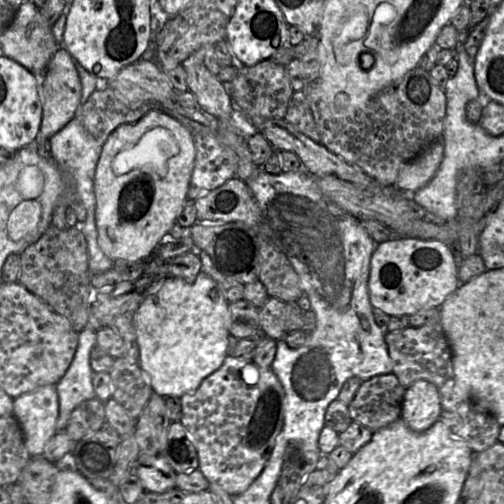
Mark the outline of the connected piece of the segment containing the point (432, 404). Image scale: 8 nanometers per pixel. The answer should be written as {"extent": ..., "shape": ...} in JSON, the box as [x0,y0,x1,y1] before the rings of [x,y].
{"extent":[401,380,441,432],"shape":[[[418,380],[406,388],[401,418],[415,432],[429,429],[441,416],[441,400],[437,387]]]}

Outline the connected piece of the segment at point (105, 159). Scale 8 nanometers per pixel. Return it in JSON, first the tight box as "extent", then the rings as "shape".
{"extent":[94,109,196,262],"shape":[[[152,109],[134,123],[125,123],[118,126],[107,138],[102,147],[100,159],[98,160],[94,191],[96,197],[96,225],[98,229],[99,244],[104,253],[113,261],[137,262],[143,258],[149,258],[156,254],[156,249],[161,244],[163,237],[170,237],[169,231],[177,223],[177,218],[183,210],[187,199],[188,187],[194,167],[196,156],[193,135],[178,120],[159,110]]]}

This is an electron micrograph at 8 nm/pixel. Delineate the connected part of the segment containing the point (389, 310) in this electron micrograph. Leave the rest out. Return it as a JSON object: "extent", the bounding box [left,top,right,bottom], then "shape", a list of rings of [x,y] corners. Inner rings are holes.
{"extent":[368,235,458,317],"shape":[[[398,235],[376,243],[368,279],[369,298],[373,308],[390,317],[411,316],[422,310],[439,309],[458,287],[458,254],[451,244],[436,239]]]}

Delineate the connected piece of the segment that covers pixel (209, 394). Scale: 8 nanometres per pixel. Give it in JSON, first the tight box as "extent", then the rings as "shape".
{"extent":[180,355,285,496],"shape":[[[227,355],[219,369],[204,378],[196,391],[183,395],[180,400],[180,423],[197,451],[198,469],[230,496],[243,493],[263,470],[283,426],[285,391],[275,373],[271,368]]]}

